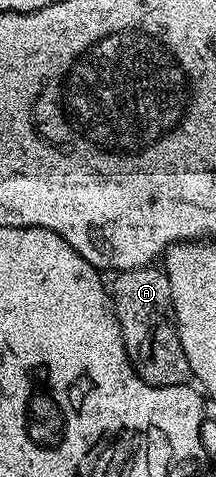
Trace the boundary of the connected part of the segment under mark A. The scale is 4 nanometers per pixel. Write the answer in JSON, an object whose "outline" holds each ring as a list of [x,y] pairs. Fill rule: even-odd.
{"outline":[[[155,264],[143,265],[137,269],[122,269],[110,281],[112,306],[116,308],[116,318],[122,331],[122,339],[126,347],[126,355],[134,367],[134,371],[146,383],[158,387],[189,384],[192,372],[190,363],[186,359],[186,351],[182,351],[182,343],[178,339],[176,330],[176,316],[172,310],[172,296],[170,295],[170,279],[163,268]]]}

